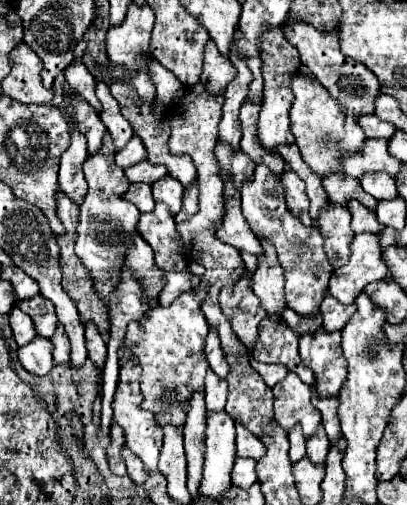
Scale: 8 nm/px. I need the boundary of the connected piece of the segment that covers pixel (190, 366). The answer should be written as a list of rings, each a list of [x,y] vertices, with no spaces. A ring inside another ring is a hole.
[[[197,286],[191,292],[181,294],[169,308],[155,306],[141,320],[129,322],[125,344],[137,356],[141,364],[141,392],[145,396],[141,408],[155,414],[157,424],[185,422],[185,406],[193,392],[203,390],[203,378],[209,368],[205,358],[205,338],[209,324],[201,312],[201,304],[209,292],[209,286]]]

